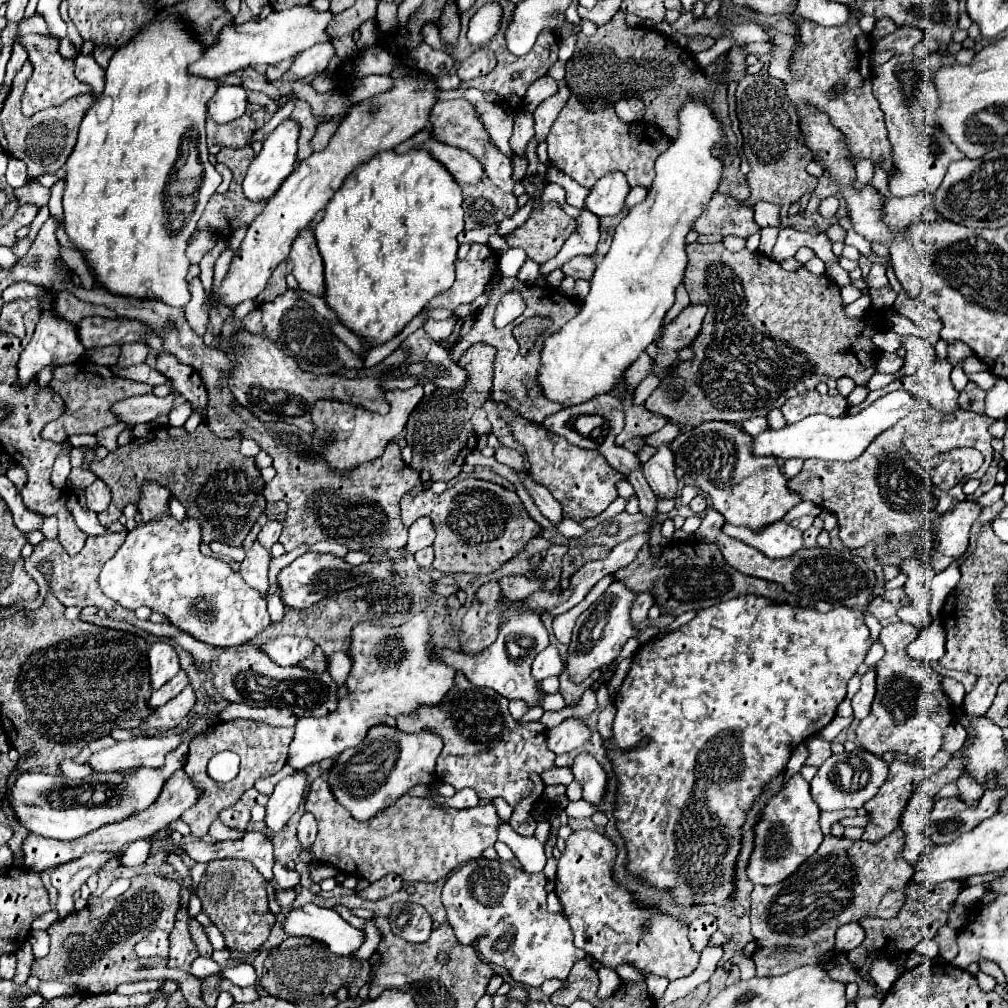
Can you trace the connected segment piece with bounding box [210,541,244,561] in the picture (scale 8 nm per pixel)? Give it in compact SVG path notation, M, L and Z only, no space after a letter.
M212 541L210 543L210 549L218 555L224 555L224 557L230 557L234 561L242 561L244 559L244 549L238 549L238 547L230 547L230 545L224 545L224 543L218 543L218 541Z

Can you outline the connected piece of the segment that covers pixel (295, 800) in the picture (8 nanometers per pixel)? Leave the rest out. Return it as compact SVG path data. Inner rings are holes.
M302 771L282 779L276 785L266 805L266 815L264 815L264 825L268 827L270 833L278 833L280 829L284 829L288 819L302 805L304 791L306 791L306 775Z

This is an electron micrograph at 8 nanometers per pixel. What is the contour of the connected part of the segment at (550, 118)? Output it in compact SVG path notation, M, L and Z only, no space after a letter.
M560 81L558 83L558 93L554 93L548 99L544 99L534 109L534 121L536 121L536 137L538 137L538 141L542 141L550 133L550 127L556 121L562 105L568 101L568 97L570 97L570 89L568 89L568 85L564 85L564 81Z

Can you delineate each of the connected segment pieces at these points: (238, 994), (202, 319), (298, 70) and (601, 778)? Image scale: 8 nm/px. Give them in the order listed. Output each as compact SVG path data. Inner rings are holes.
M222 979L220 987L222 987L222 991L230 991L230 993L232 993L232 997L234 997L234 1001L248 1003L248 1001L256 1001L256 999L260 997L260 995L258 995L258 991L256 991L254 987L236 987L236 985L234 985L234 983L230 983L228 979Z
M194 277L190 281L190 293L192 293L192 301L184 307L184 313L186 313L186 321L190 323L190 327L202 337L206 333L206 327L208 327L208 311L204 307L204 299L206 299L206 293L204 293L204 287L202 287L202 281L198 277Z
M332 43L314 45L312 49L306 49L304 53L300 53L300 57L296 57L296 61L290 67L290 73L294 73L296 79L310 79L308 75L328 71L328 63L334 55L336 49L332 47Z
M580 753L572 763L572 773L582 785L584 799L590 803L600 803L606 789L606 771L598 765L598 761L590 753Z

